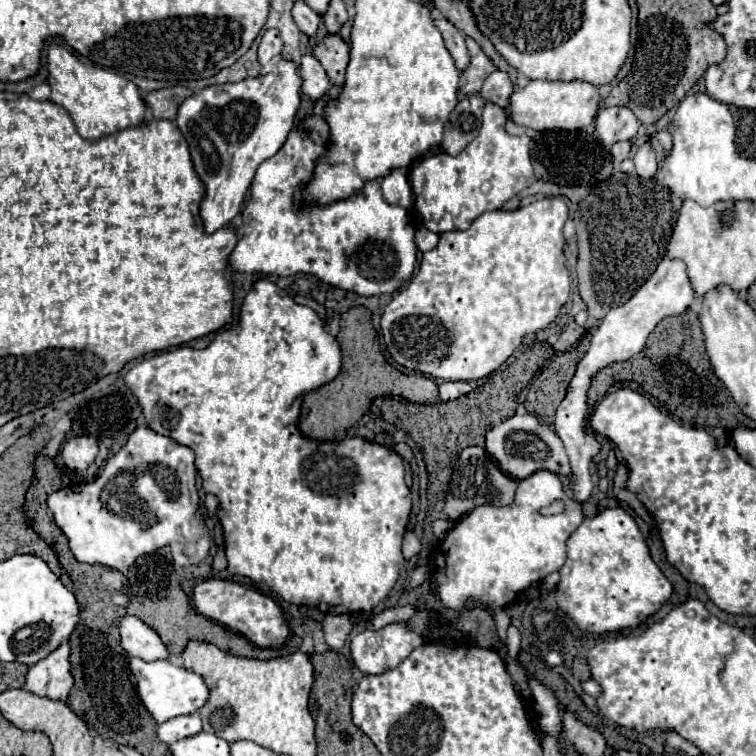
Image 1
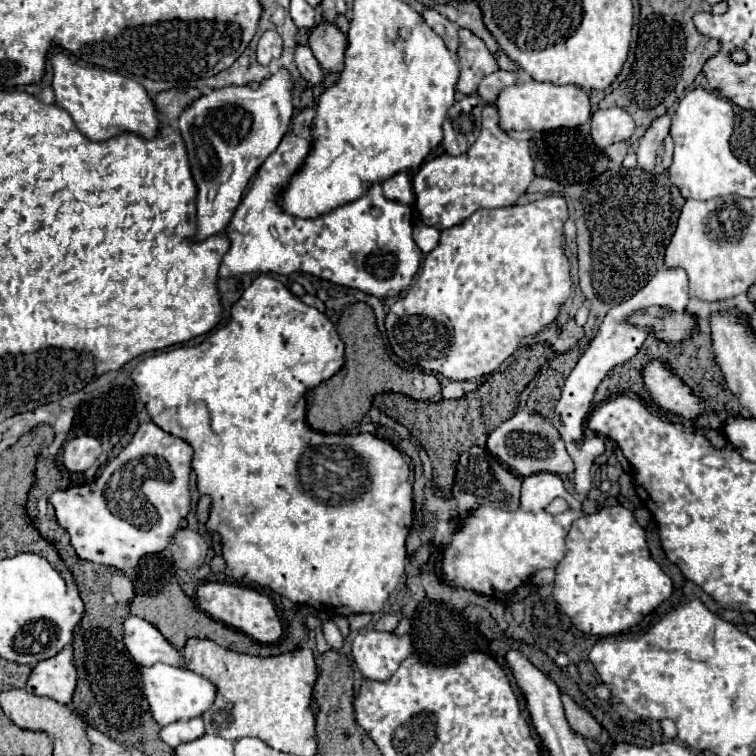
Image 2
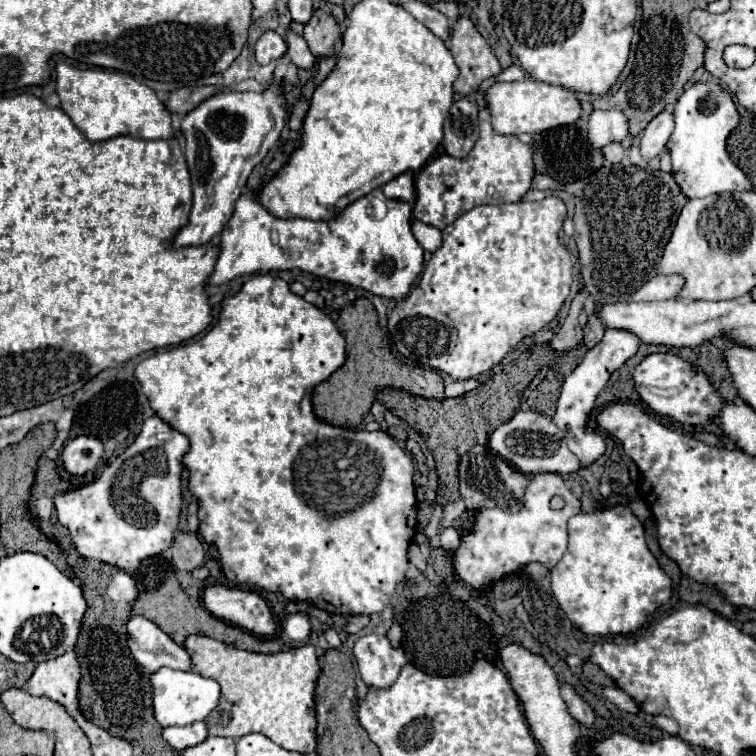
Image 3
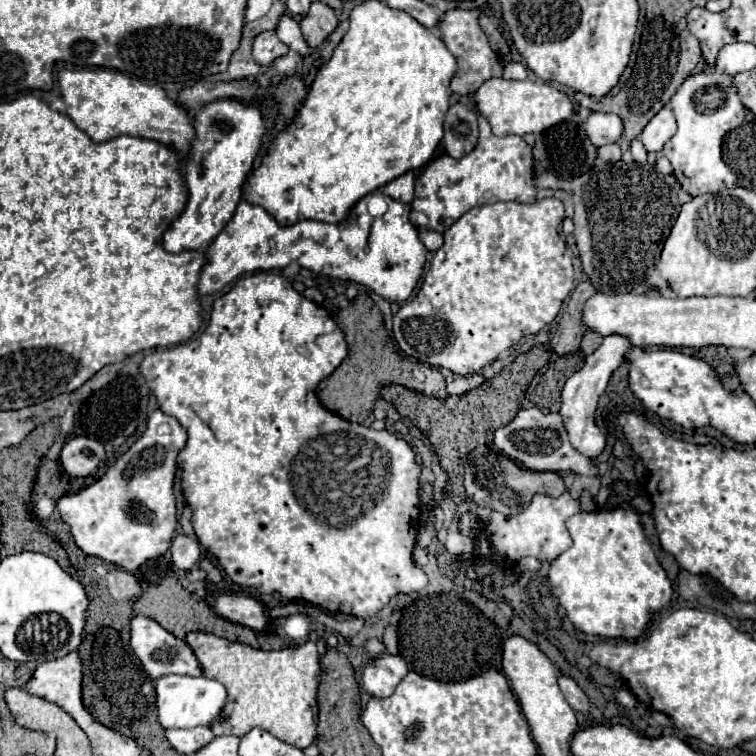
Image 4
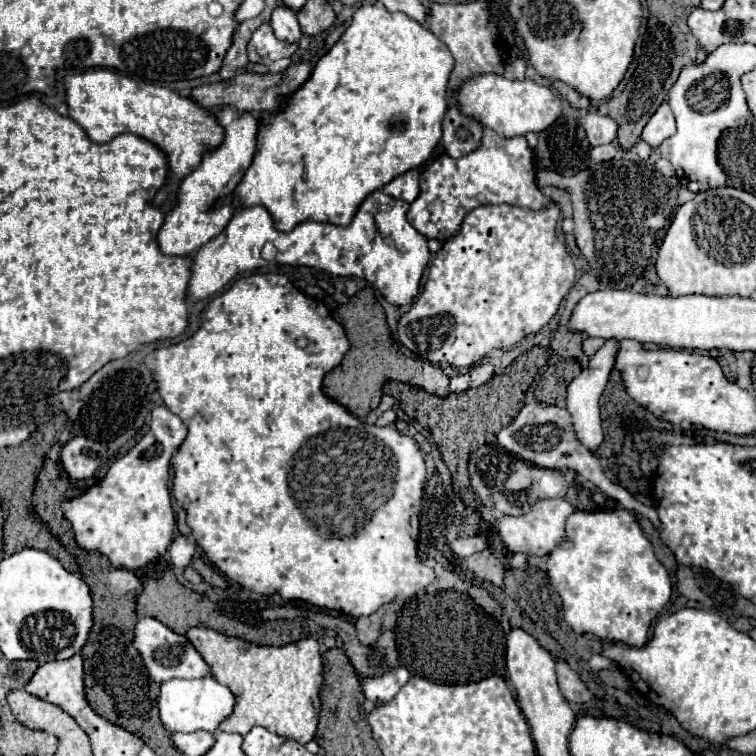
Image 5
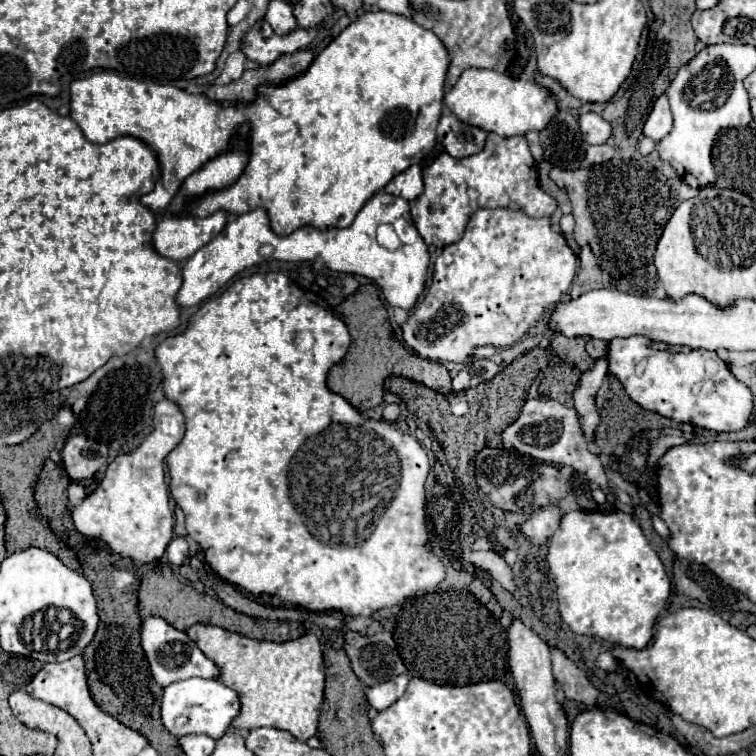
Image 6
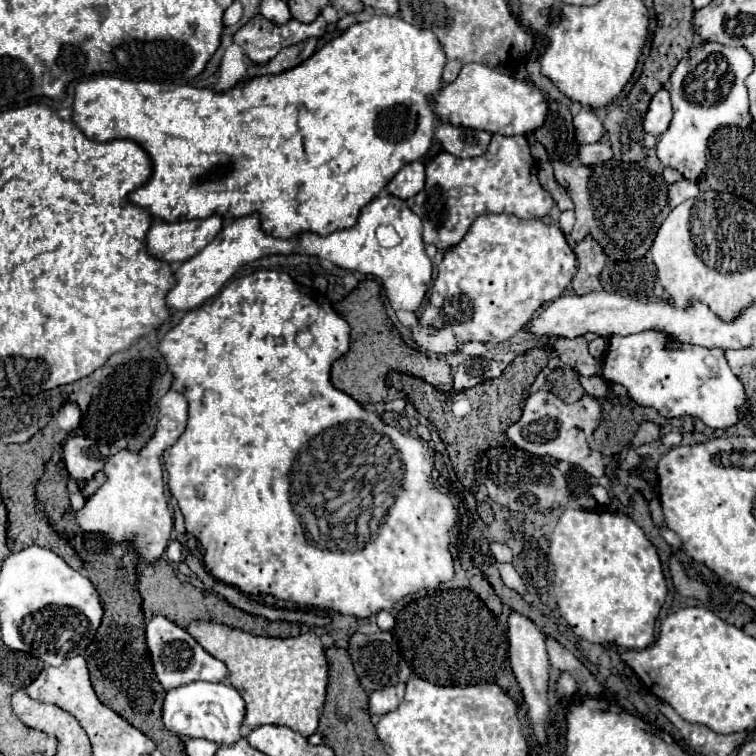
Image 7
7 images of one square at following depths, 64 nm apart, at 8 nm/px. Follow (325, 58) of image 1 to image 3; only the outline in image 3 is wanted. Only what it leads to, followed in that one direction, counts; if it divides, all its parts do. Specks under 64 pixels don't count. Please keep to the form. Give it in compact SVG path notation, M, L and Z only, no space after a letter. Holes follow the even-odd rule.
M322 10L314 12L312 20L304 26L304 40L308 42L316 58L328 58L336 54L336 42L342 38L336 20Z

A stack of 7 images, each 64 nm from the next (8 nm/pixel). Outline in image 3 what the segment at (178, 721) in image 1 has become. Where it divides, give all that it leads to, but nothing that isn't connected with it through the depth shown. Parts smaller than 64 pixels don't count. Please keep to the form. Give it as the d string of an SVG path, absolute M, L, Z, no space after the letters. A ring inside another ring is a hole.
M194 722L192 726L168 726L162 730L162 738L176 750L200 744L208 736L204 722Z

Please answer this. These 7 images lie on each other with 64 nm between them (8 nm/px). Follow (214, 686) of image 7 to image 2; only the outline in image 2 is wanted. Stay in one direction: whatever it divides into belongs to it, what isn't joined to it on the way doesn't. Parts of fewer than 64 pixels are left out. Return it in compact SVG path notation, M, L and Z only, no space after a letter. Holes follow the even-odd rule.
M160 662L156 666L138 666L138 668L142 674L144 696L150 704L154 720L160 726L166 726L176 720L188 720L194 716L202 716L204 710L210 708L210 704L214 702L214 696L216 696L214 684L208 678L204 678L192 670L186 670L180 666L168 666L168 664L160 664Z

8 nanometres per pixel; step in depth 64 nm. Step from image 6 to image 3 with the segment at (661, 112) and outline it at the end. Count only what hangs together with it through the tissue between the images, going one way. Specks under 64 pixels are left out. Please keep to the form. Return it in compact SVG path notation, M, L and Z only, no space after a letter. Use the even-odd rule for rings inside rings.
M662 112L658 114L648 126L646 130L642 132L642 138L640 138L640 154L646 162L650 162L652 158L656 158L660 154L660 150L666 148L666 142L670 138L674 130L674 120L672 120L672 114L670 112Z

